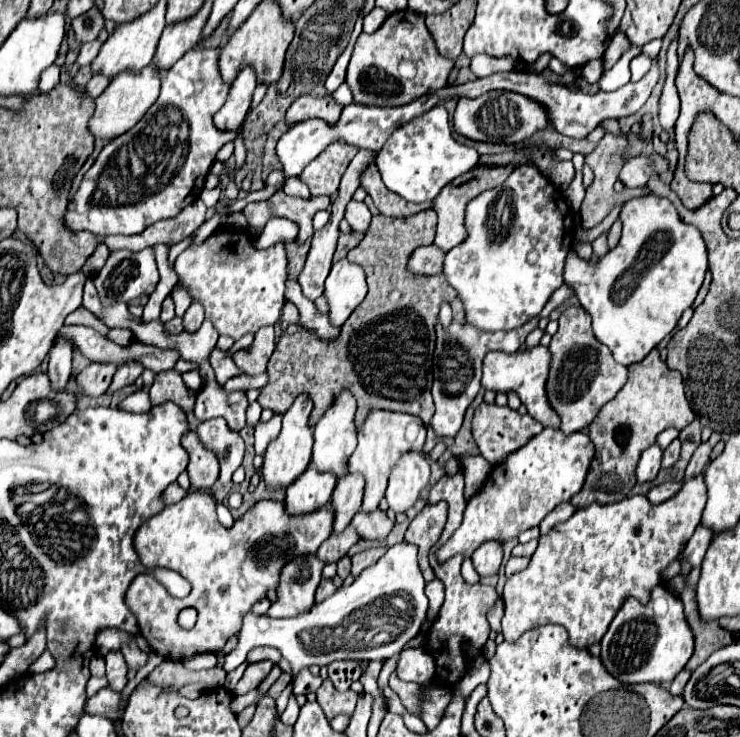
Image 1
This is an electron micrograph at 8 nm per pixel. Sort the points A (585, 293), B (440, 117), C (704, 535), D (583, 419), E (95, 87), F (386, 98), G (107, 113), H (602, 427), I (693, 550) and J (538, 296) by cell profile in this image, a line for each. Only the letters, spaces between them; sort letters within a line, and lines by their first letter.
A
B
C I
D
E
F
G
H
J

